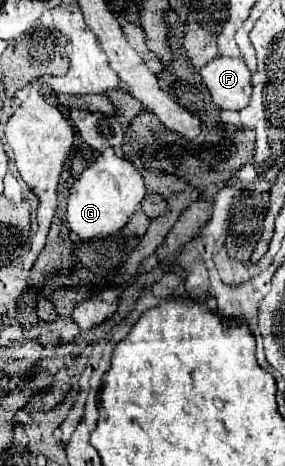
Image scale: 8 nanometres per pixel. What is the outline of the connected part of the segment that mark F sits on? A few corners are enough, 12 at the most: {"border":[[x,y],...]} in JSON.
{"border":[[217,56],[199,74],[219,108],[249,104],[251,72]]}

